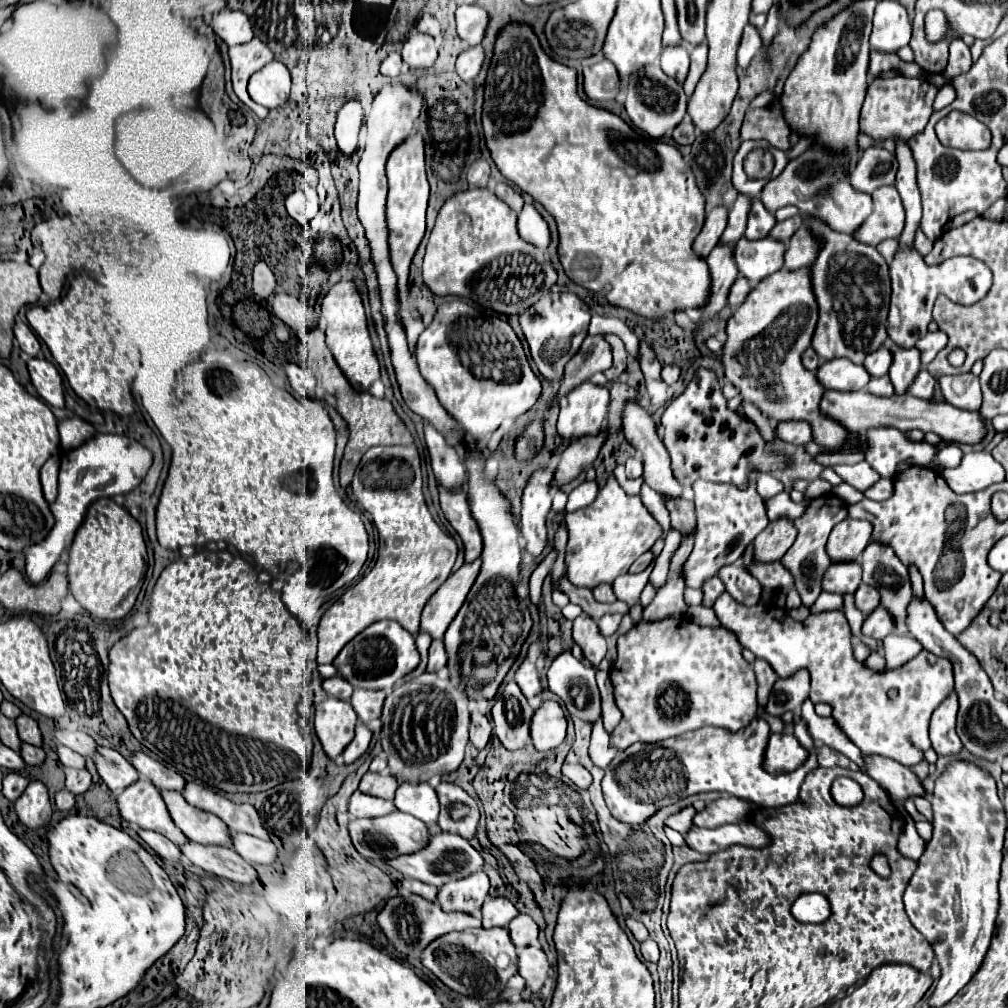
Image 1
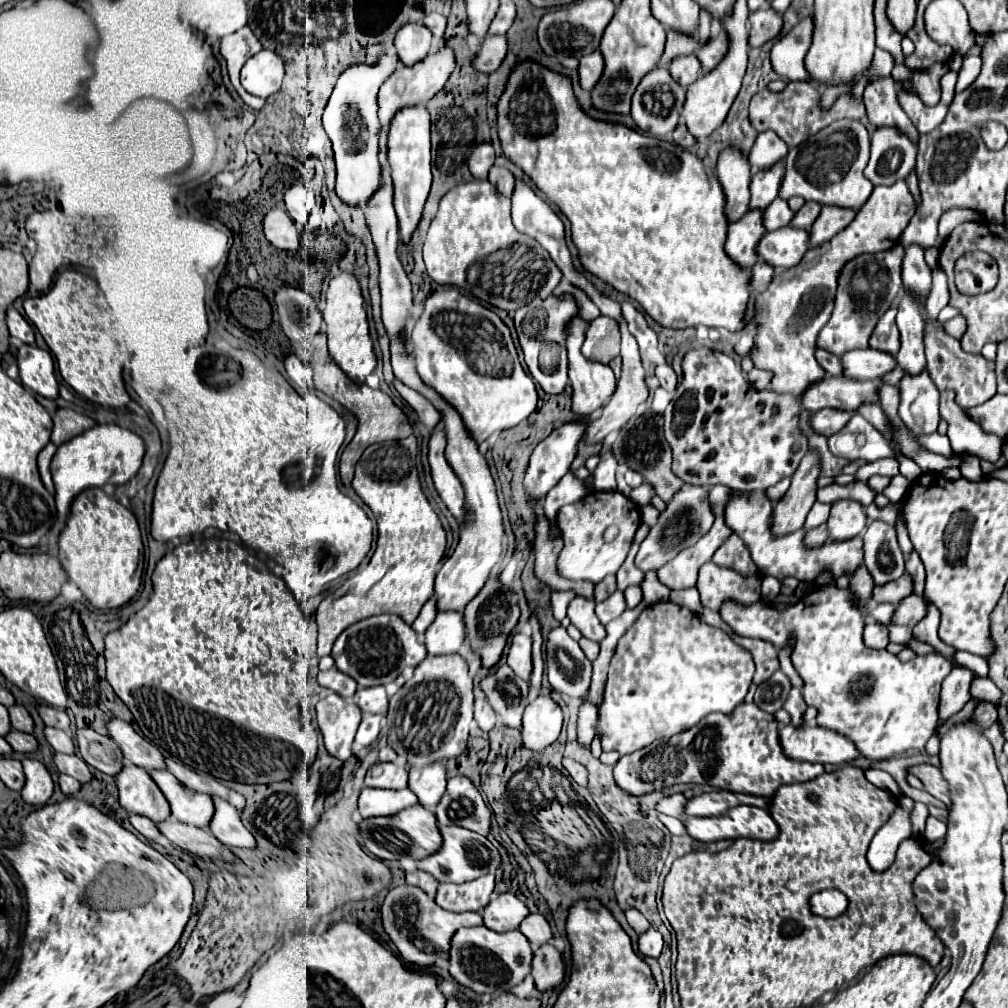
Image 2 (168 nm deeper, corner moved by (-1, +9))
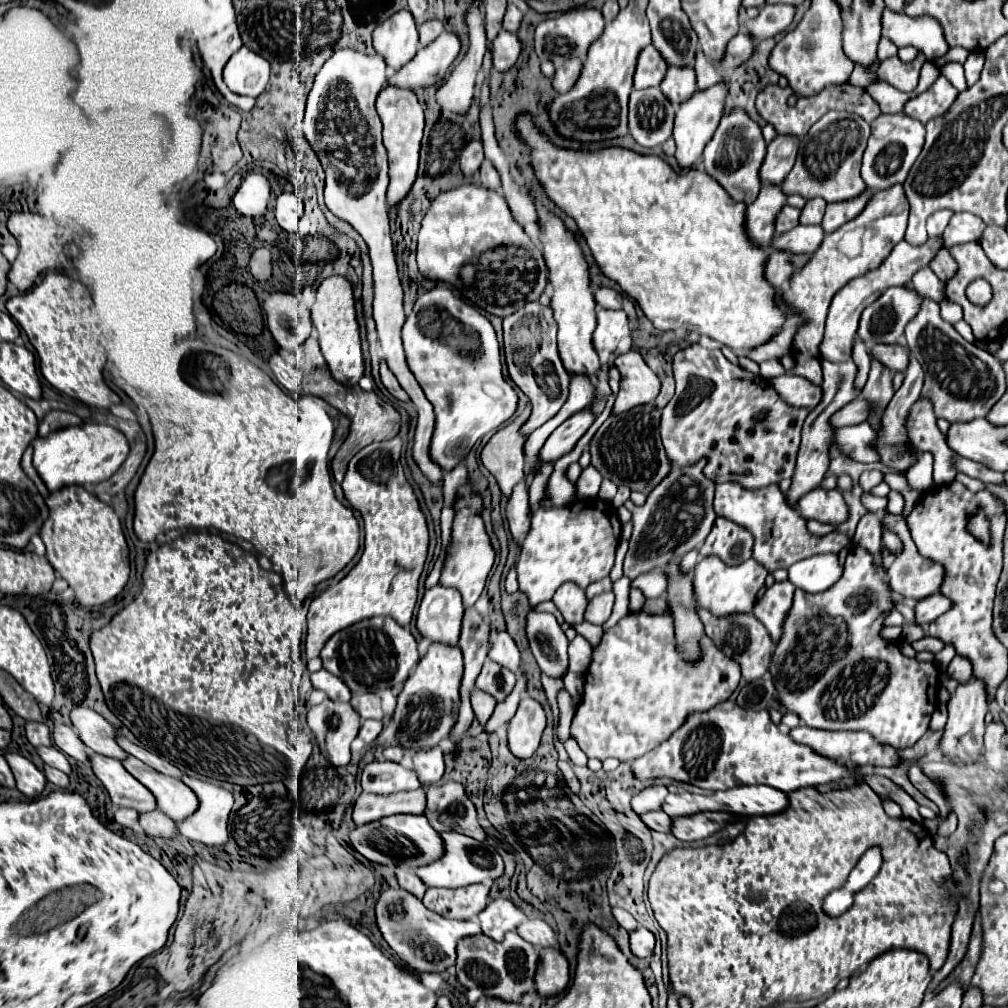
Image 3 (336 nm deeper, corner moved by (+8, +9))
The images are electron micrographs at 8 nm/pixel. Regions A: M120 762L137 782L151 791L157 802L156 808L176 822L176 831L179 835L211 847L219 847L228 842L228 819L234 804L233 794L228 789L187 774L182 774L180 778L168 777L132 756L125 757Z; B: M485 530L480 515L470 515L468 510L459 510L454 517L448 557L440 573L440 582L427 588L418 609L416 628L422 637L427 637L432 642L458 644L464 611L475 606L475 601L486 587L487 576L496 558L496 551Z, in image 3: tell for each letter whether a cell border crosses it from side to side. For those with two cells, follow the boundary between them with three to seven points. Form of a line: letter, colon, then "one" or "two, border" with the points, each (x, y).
A: two, border (180, 778), (196, 797), (197, 807), (192, 813), (176, 822)
B: two, border (440, 583), (454, 587), (460, 593), (461, 602), (466, 607)

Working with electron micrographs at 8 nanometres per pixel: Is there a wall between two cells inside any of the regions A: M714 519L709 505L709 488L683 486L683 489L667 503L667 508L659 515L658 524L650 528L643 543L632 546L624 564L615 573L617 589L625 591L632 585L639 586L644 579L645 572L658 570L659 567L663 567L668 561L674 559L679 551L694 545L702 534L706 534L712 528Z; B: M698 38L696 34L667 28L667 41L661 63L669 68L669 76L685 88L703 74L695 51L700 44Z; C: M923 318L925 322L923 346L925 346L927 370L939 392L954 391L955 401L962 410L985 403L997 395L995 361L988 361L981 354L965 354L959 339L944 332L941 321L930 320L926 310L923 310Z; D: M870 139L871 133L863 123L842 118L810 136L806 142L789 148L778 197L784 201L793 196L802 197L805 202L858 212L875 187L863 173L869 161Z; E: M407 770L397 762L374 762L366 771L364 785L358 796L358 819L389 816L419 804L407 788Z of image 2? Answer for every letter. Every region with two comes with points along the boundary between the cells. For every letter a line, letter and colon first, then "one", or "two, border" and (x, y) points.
A: two, border (638, 546), (634, 553), (634, 564), (644, 572)
B: two, border (695, 53), (676, 56), (666, 65)
C: one
D: one
E: two, border (365, 786), (386, 789), (406, 788)

